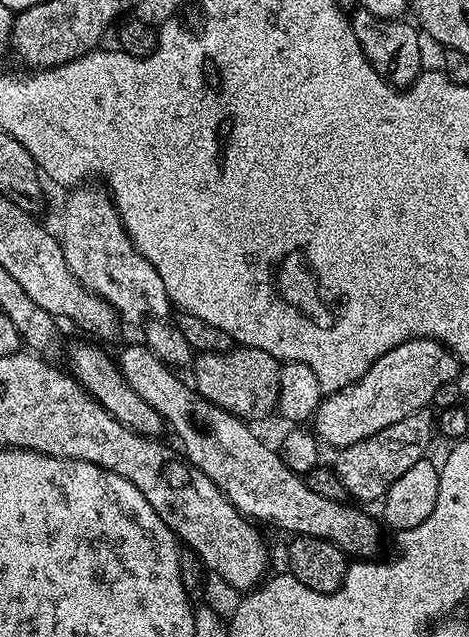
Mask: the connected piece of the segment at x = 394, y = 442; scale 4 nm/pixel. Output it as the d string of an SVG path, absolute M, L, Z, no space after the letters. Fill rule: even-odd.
M427 409L419 410L417 414L406 416L406 420L398 420L398 424L390 424L390 428L382 428L374 436L362 440L353 446L343 447L334 461L336 475L348 490L353 499L361 503L383 499L384 493L410 468L418 464L418 460L429 453L428 445L432 442L434 434L434 418L428 415Z

